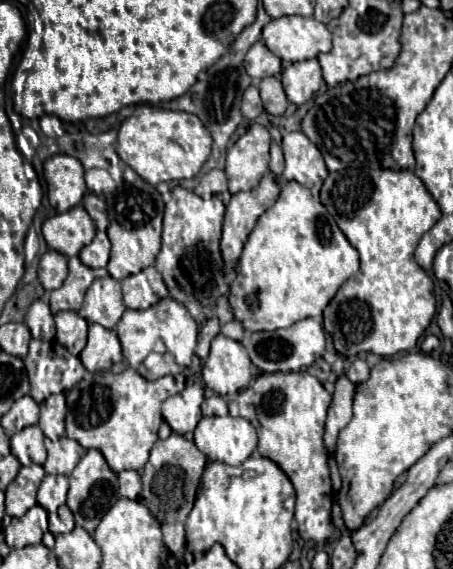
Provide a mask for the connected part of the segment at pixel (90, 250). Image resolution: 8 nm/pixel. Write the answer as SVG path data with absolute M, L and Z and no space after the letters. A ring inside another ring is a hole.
M98 232L96 238L80 250L82 264L90 268L106 268L108 258L110 258L110 240L104 232Z

